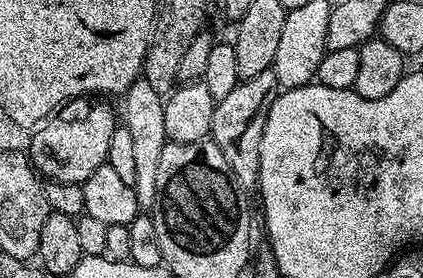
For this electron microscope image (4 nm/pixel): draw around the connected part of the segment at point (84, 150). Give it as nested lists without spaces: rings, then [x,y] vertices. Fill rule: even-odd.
[[[82,97],[71,99],[64,104],[56,113],[49,116],[32,132],[27,154],[34,171],[38,176],[54,183],[83,184],[95,169],[106,166],[108,150],[111,146],[112,134],[118,129],[118,112],[108,107],[106,100],[101,97]]]

